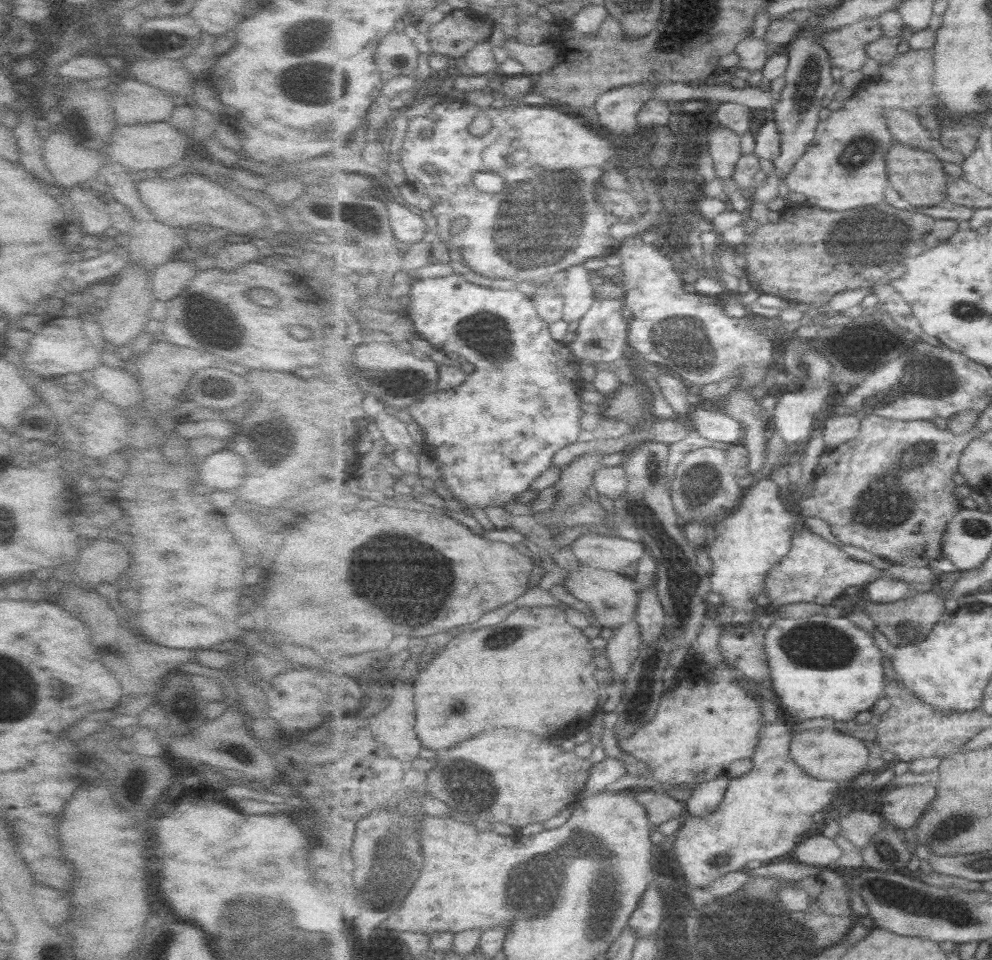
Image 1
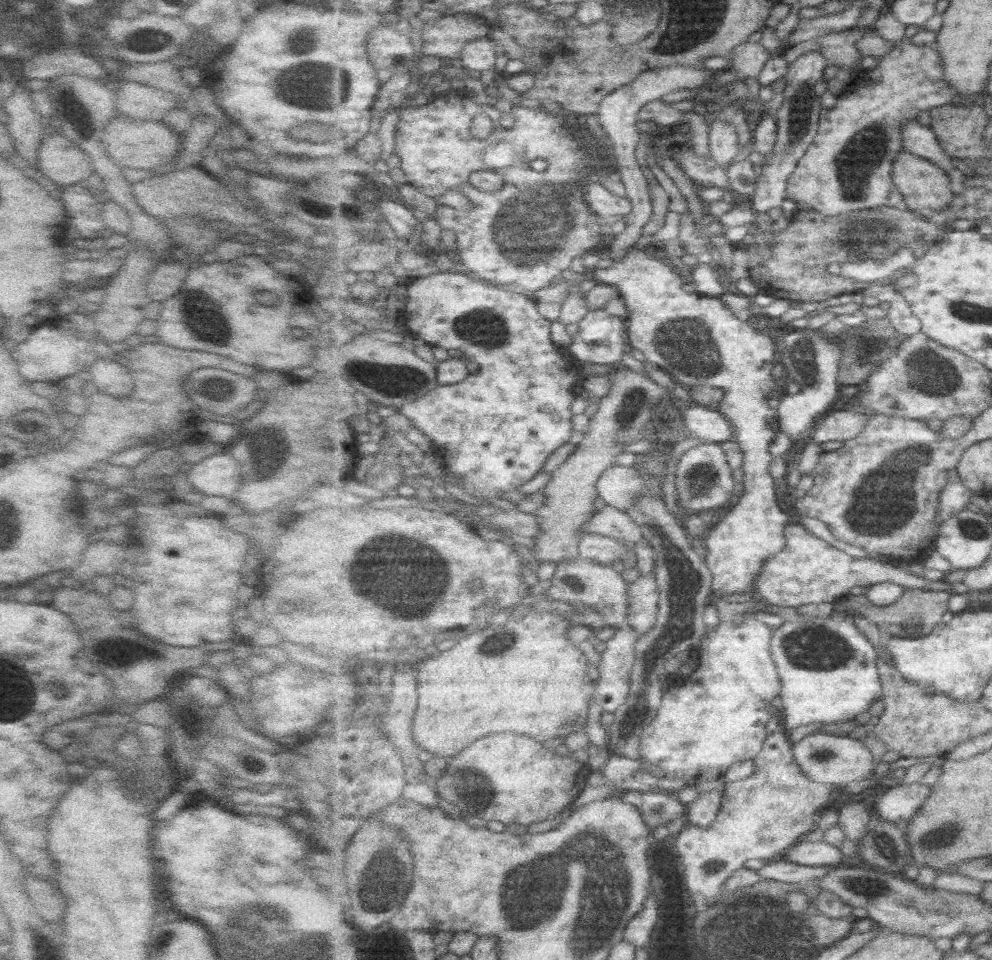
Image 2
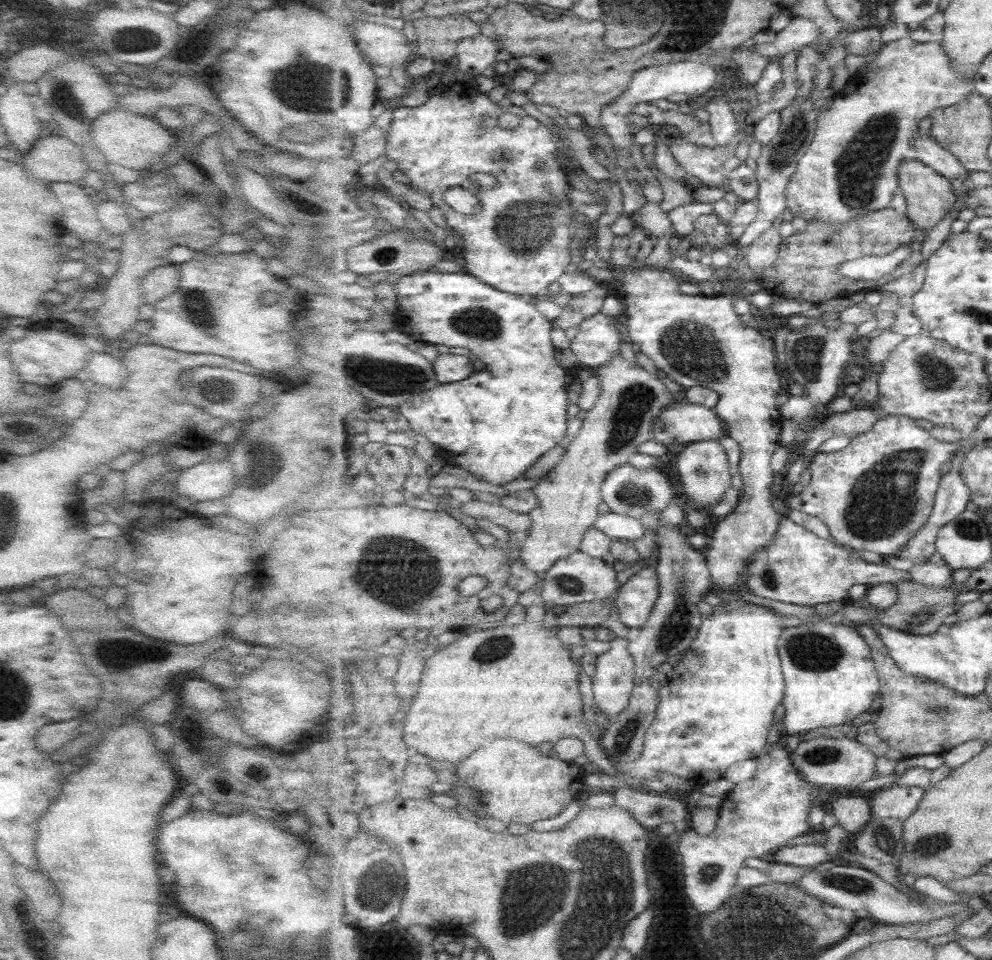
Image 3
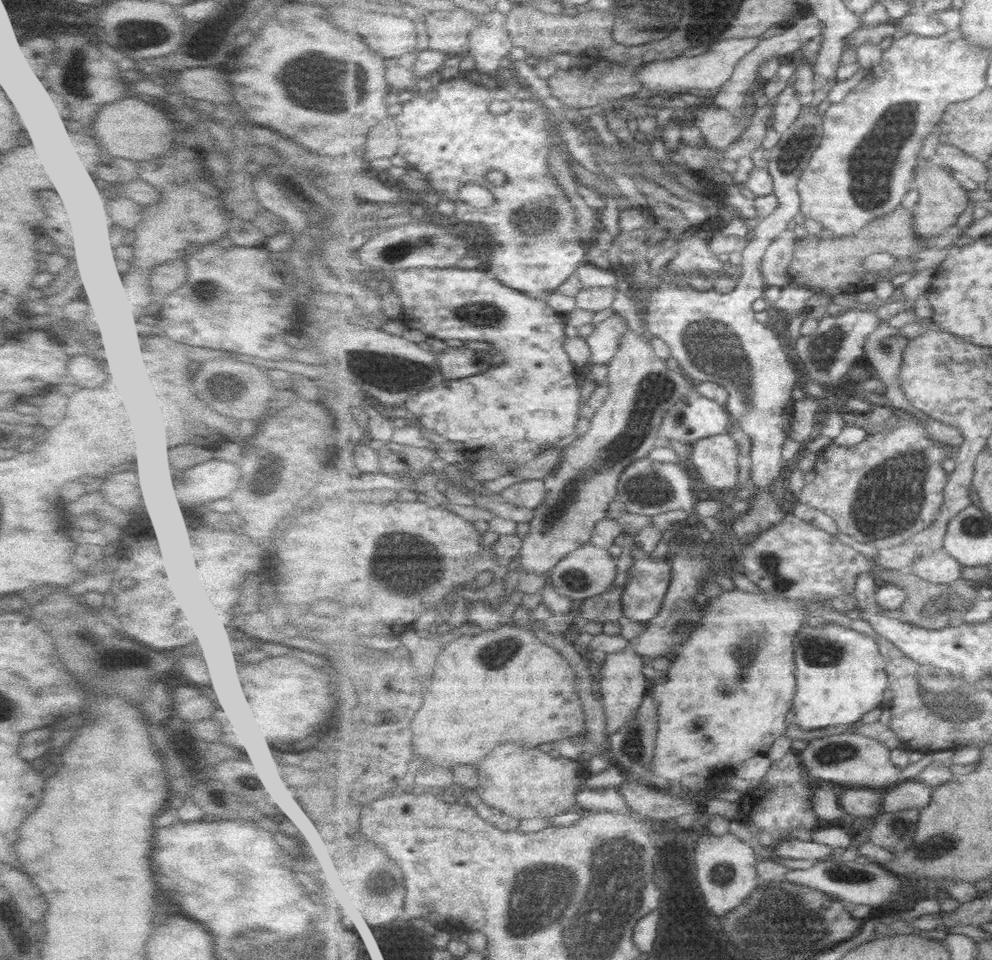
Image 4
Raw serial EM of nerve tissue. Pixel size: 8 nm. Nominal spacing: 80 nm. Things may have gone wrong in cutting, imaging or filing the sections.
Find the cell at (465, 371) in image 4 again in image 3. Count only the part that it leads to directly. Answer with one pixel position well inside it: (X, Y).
(450, 369)

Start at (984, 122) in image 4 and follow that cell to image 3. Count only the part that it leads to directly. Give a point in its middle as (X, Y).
(966, 129)

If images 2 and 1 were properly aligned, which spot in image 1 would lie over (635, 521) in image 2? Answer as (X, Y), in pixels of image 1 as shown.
(635, 521)

